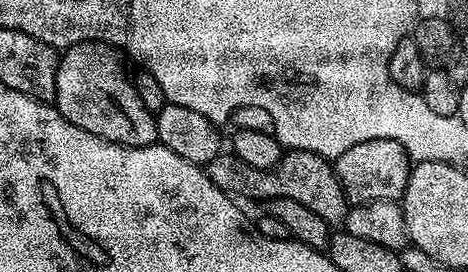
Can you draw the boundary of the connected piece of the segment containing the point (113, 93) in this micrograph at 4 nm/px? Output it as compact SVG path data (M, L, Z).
M80 43L64 48L57 65L55 106L63 118L71 121L71 125L79 125L79 129L87 129L87 133L95 133L95 137L108 143L124 147L152 147L158 142L155 115L140 100L134 80L125 72L126 60L123 55L121 60L117 51L120 50L112 43Z

